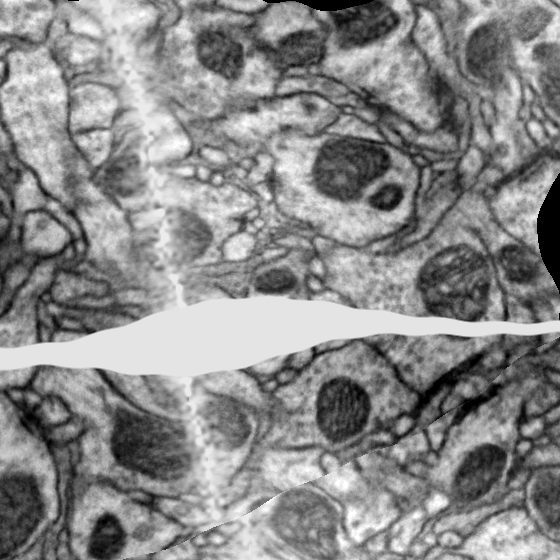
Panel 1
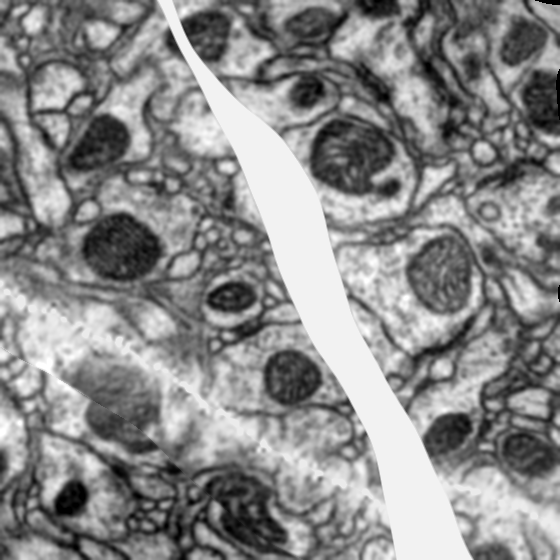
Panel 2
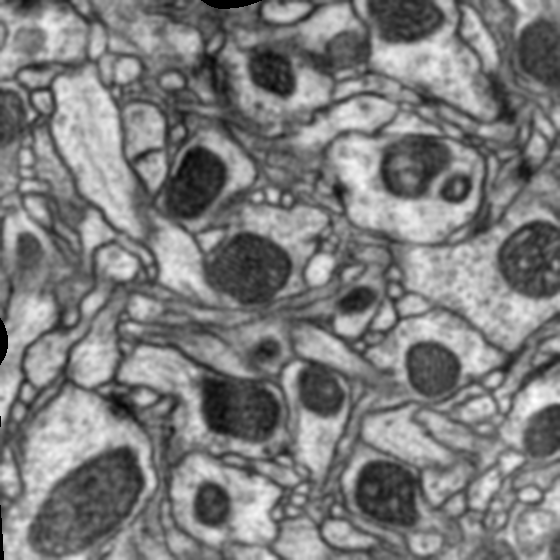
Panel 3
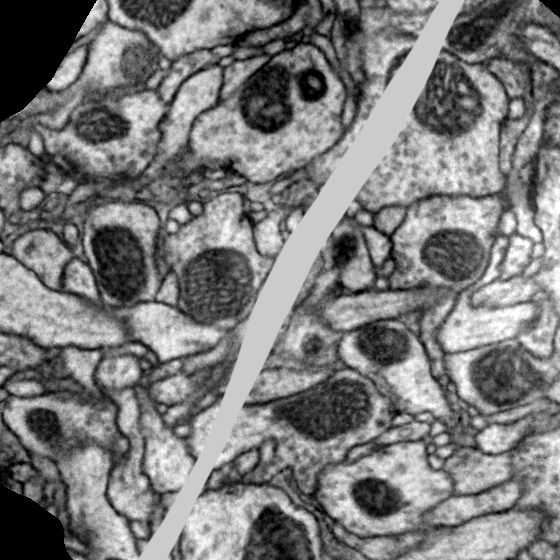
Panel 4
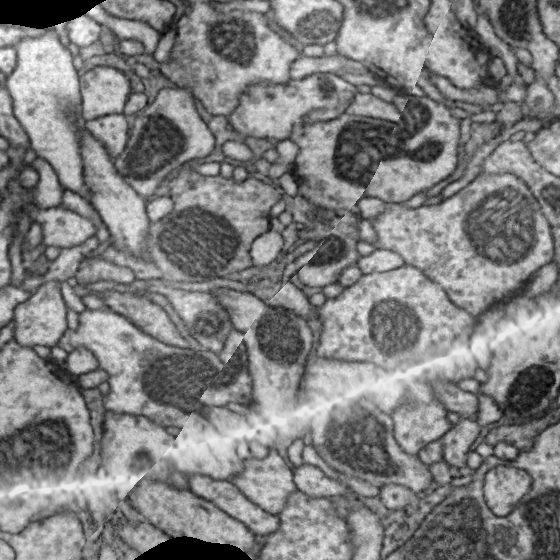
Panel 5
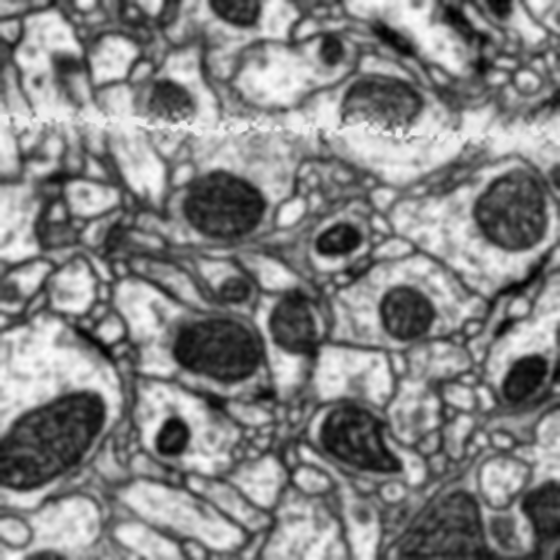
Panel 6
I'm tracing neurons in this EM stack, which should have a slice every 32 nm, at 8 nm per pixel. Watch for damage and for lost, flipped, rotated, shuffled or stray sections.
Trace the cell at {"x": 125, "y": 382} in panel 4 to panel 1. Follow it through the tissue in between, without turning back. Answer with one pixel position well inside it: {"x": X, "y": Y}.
{"x": 40, "y": 234}

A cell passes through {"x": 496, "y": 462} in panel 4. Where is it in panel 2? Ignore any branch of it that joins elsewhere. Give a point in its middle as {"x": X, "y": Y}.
{"x": 150, "y": 556}

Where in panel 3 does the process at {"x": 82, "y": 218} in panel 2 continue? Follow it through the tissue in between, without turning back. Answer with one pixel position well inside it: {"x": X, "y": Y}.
{"x": 208, "y": 239}

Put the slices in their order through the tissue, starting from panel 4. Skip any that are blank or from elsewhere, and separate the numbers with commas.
4, 3, 1, 5, 6, 2

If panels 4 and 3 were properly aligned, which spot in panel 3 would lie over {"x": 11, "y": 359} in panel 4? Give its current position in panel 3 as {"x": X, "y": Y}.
{"x": 48, "y": 181}

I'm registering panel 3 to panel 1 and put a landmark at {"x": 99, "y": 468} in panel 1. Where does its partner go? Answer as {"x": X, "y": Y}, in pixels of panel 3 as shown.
{"x": 192, "y": 437}

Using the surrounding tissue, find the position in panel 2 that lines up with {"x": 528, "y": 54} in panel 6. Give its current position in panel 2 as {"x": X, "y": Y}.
{"x": 490, "y": 125}

